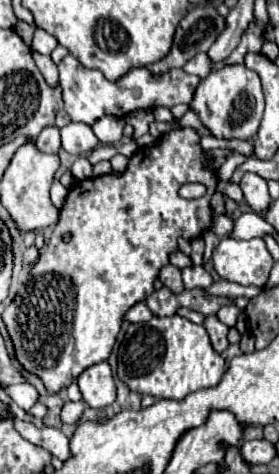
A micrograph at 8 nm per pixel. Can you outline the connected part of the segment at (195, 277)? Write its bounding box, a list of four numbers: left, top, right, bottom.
[183,266,213,288]

